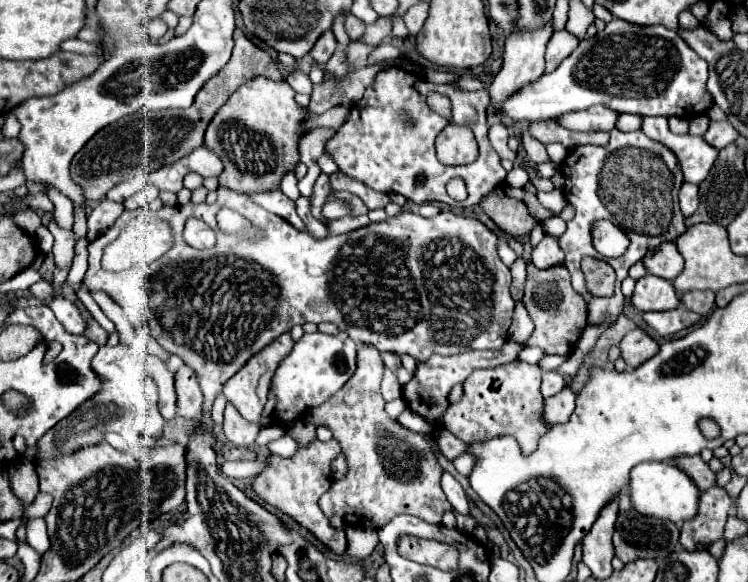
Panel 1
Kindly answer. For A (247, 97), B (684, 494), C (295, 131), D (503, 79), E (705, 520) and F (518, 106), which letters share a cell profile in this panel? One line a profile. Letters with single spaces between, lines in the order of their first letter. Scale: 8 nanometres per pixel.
A C
B
D
E
F

